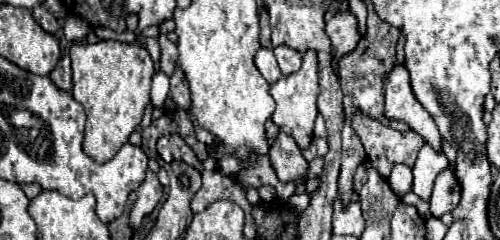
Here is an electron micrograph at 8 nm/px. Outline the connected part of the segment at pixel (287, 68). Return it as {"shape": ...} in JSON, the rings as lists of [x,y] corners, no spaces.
{"shape":[[[286,45],[276,47],[274,49],[274,55],[278,59],[278,65],[280,65],[282,75],[290,75],[290,73],[298,71],[300,65],[302,65],[302,53],[298,53],[298,51],[294,51],[294,49],[286,47]]]}

